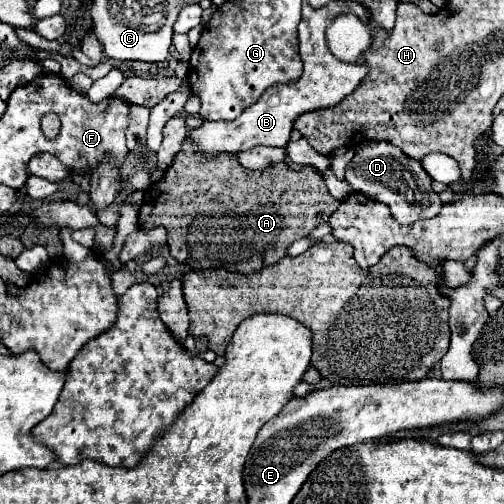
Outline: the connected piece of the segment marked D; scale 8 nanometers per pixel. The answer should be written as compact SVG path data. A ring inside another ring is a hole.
M368 141L356 149L352 161L346 167L346 181L354 191L390 205L392 217L402 225L410 225L416 219L434 217L442 207L438 193L432 189L432 177L422 167L422 161L408 159L408 155L404 155L396 145L388 141Z

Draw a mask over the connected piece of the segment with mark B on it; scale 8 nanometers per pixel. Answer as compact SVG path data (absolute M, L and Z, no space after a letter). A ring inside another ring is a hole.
M304 1L302 7L302 21L298 25L298 39L300 39L300 57L304 61L304 73L302 77L292 85L274 85L264 91L264 95L250 105L240 117L234 121L202 121L200 127L190 129L186 139L192 143L194 149L198 149L204 157L216 157L220 153L240 153L248 151L256 145L270 145L270 147L286 147L292 131L292 121L314 109L324 109L338 105L346 95L350 95L360 81L368 73L366 63L344 63L338 61L326 45L324 31L326 21L336 17L338 13L352 11L356 15L368 15L368 9L364 9L356 1L330 1L326 7L312 9L308 1Z

